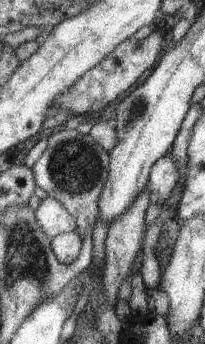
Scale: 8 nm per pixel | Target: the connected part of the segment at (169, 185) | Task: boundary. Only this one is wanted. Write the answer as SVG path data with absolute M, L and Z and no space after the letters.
M172 155L162 156L160 160L157 160L156 166L149 172L147 189L150 192L150 200L162 207L176 188L178 180L180 180L178 164L172 160Z

